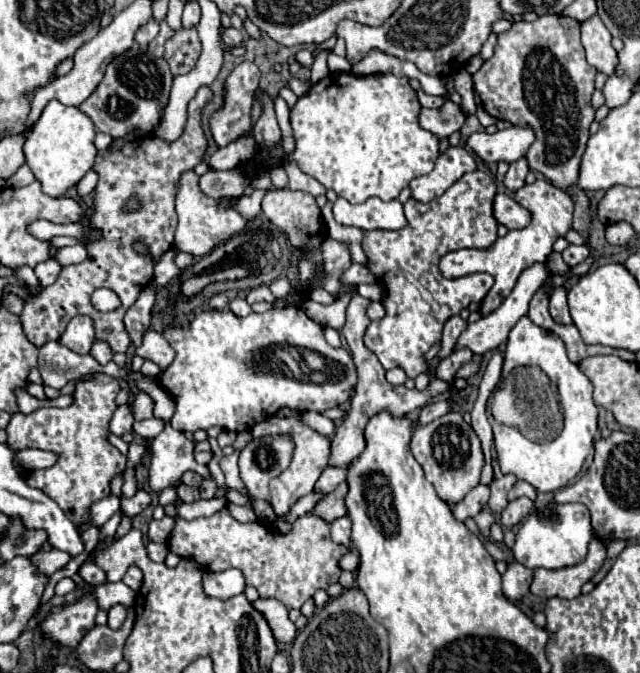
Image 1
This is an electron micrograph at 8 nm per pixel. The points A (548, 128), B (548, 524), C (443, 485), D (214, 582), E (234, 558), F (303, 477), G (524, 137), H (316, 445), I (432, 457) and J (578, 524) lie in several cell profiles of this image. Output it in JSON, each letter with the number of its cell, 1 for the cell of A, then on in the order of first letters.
{"A":1,"B":2,"C":3,"D":4,"E":5,"F":6,"G":7,"H":6,"I":3,"J":2}

